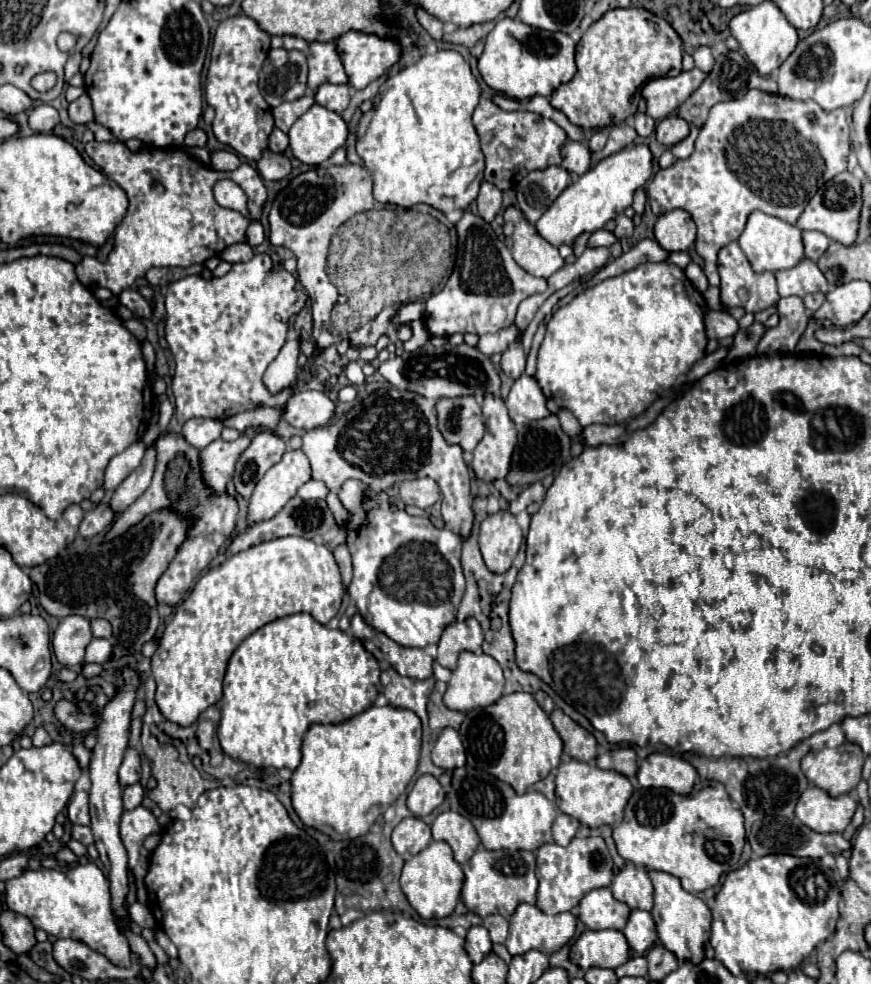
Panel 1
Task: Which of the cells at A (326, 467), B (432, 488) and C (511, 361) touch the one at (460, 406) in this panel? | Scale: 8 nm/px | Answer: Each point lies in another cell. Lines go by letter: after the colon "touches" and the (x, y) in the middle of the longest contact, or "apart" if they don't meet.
A: touches (442, 433)
B: apart
C: apart

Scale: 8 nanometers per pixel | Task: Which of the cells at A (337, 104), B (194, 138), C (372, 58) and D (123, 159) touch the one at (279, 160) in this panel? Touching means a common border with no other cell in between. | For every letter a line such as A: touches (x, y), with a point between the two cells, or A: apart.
A: apart
B: apart
C: apart
D: touches (259, 172)

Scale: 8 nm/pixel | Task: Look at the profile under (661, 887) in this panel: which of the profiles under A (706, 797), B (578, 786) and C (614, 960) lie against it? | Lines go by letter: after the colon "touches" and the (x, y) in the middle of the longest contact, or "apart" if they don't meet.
A: touches (678, 880)
B: apart
C: apart

